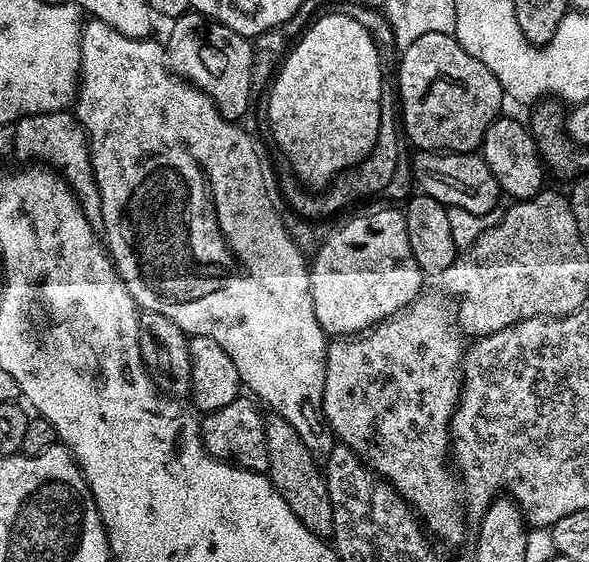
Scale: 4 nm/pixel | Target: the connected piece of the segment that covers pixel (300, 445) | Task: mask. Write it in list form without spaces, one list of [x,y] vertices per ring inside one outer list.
[[[272,413],[270,417],[265,422],[265,438],[269,448],[267,470],[271,482],[285,500],[285,504],[289,504],[293,516],[297,516],[297,520],[301,520],[305,528],[309,528],[324,540],[330,539],[335,533],[335,525],[333,504],[329,500],[324,471],[320,463],[316,462],[315,455],[311,453],[305,440],[301,440],[297,428],[293,428],[293,424],[285,421],[280,414]]]

